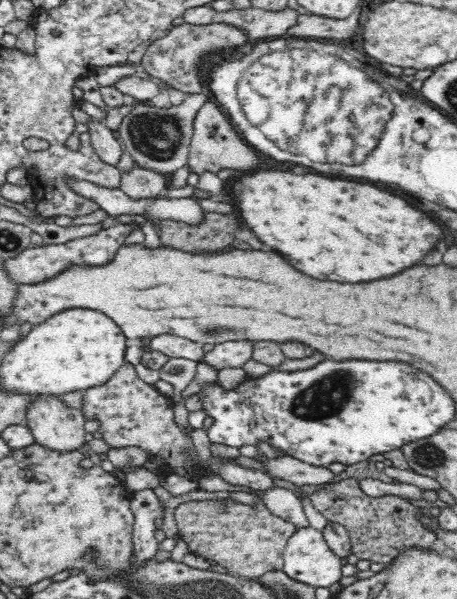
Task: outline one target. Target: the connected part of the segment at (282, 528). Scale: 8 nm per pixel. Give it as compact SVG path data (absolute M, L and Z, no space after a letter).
M217 500L189 501L175 510L178 534L185 540L188 550L228 569L237 577L256 578L269 570L283 570L283 550L295 530L293 524L271 515L263 501L256 506L226 500L223 509Z

